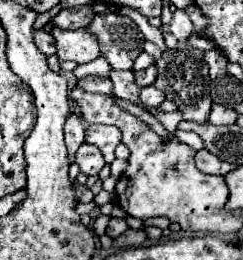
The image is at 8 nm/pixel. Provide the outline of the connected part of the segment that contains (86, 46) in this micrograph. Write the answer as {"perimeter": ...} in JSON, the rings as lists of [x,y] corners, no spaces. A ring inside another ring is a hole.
{"perimeter":[[[54,27],[52,37],[56,39],[56,55],[60,61],[74,61],[78,65],[94,61],[100,51],[98,51],[98,41],[94,35],[90,35],[84,29],[76,31],[64,31]]]}

